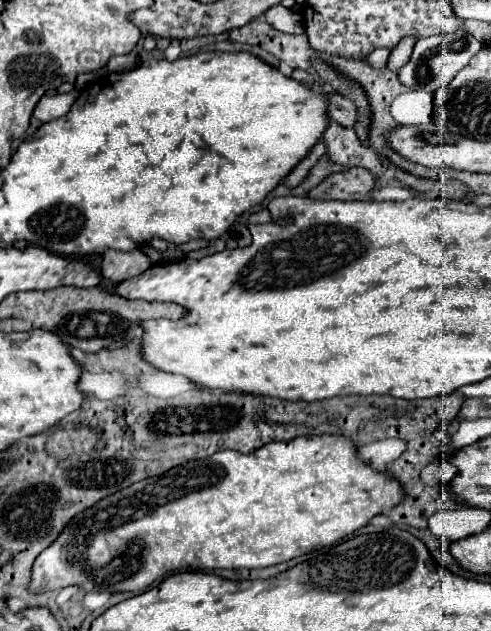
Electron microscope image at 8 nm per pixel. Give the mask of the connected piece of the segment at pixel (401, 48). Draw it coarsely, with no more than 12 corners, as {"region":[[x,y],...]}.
{"region":[[405,38],[393,48],[387,66],[393,70],[409,60],[417,38]]}

